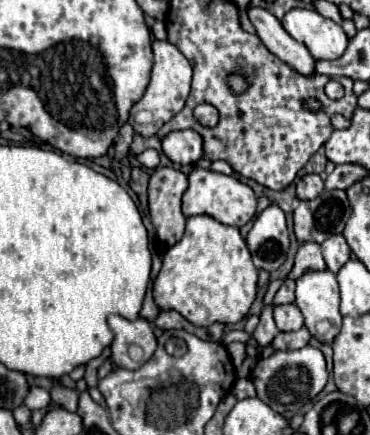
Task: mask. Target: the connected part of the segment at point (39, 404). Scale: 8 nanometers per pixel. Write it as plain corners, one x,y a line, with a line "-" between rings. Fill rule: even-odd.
30,387
28,395
24,397
24,405
28,409
44,409
50,403
50,393
42,387

